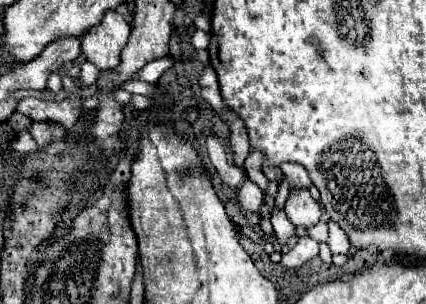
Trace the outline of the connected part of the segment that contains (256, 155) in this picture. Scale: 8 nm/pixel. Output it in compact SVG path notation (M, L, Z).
M250 150L244 166L246 166L248 178L252 182L256 182L260 186L260 190L266 190L268 188L268 178L262 172L262 160L264 160L264 154L260 150Z

